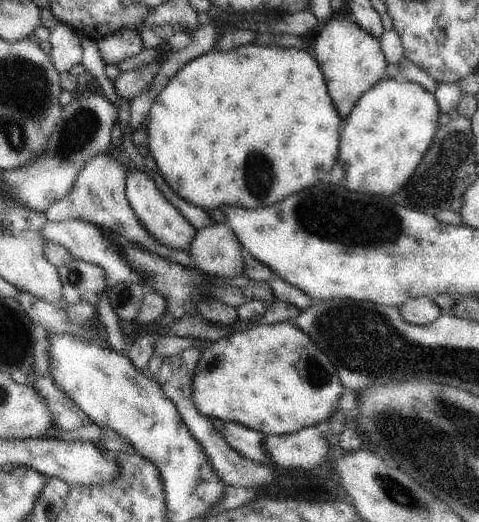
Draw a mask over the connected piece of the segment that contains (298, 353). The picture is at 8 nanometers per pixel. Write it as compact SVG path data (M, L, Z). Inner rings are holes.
M291 321L251 328L228 334L214 341L201 354L193 381L196 407L209 418L226 422L238 422L264 435L286 435L328 422L337 412L337 404L343 396L344 386L329 357L308 334Z

